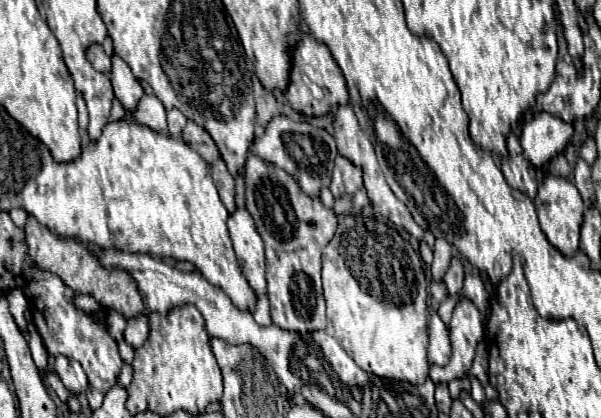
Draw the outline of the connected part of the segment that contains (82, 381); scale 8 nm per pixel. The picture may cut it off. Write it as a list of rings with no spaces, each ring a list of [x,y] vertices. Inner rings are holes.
[[[57,355],[55,357],[55,373],[61,377],[61,381],[65,383],[65,387],[69,391],[73,391],[73,393],[85,391],[89,387],[87,375],[85,375],[81,363],[75,361],[75,359],[69,359],[65,355]]]

